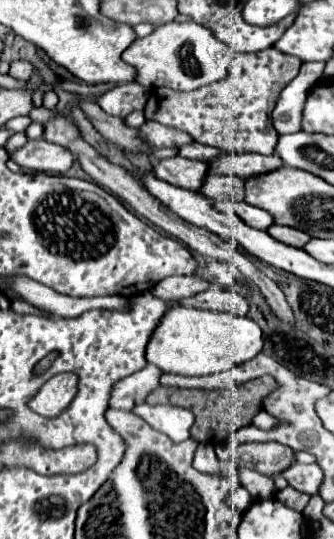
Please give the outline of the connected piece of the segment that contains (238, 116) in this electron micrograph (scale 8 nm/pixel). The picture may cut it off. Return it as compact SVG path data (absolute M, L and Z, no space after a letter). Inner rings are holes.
M277 48L261 50L259 54L235 54L231 74L223 82L207 84L199 90L177 92L171 88L157 88L151 92L145 118L157 120L165 126L179 128L187 132L195 142L215 146L229 154L233 152L259 152L273 154L275 144L271 142L271 112L275 108L279 92L297 76L301 60L297 56L279 52ZM265 122L269 126L265 126ZM259 126L261 130L261 148L259 148Z

